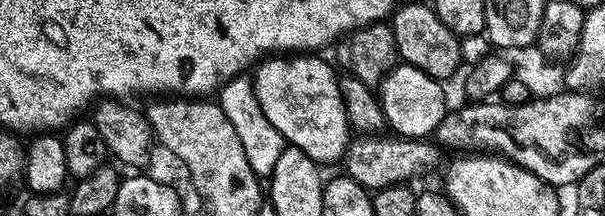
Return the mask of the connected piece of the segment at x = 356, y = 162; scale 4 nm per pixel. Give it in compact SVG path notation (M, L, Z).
M360 137L356 139L357 143L356 140L349 142L346 152L348 178L358 181L369 192L375 193L384 187L393 187L399 183L411 184L411 179L420 179L439 165L442 151L435 142L403 137L391 138Z

